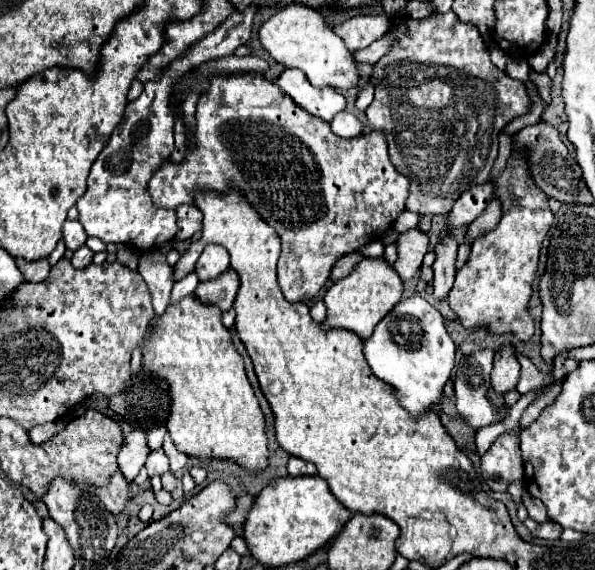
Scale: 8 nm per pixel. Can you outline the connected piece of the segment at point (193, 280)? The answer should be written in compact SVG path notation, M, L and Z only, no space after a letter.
M192 272L192 274L188 274L186 278L182 278L180 282L176 282L174 284L174 288L172 288L172 296L170 296L170 304L178 304L182 298L186 298L186 296L190 296L192 292L194 292L194 288L196 288L196 284L198 284L198 276Z

